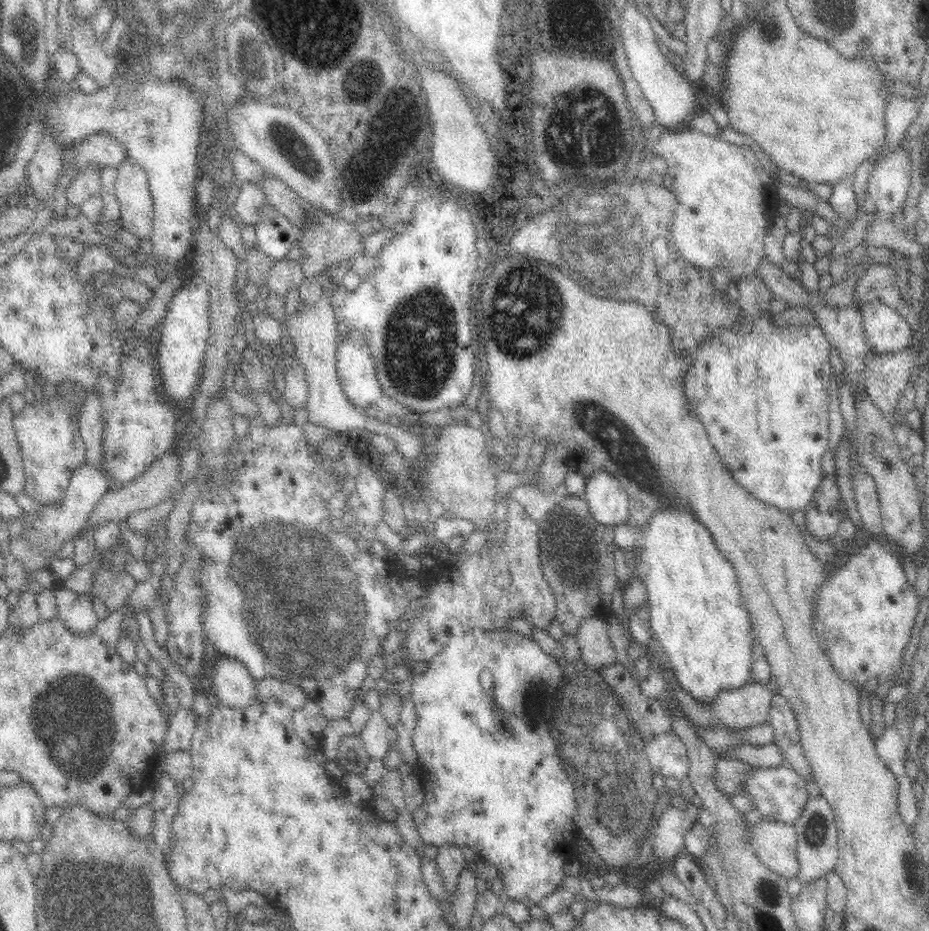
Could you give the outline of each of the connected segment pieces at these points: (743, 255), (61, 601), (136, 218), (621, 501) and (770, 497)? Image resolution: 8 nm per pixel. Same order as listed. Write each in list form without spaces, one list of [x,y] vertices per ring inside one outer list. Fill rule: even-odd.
[[[662,127],[662,136],[653,144],[653,155],[666,161],[666,173],[672,177],[671,191],[677,199],[677,208],[671,226],[672,242],[678,256],[702,270],[726,268],[733,280],[738,276],[753,274],[758,268],[758,260],[764,256],[765,236],[770,226],[766,207],[770,194],[775,193],[774,175],[764,171],[758,157],[748,145],[732,144],[718,136],[688,130],[674,130]]]
[[[52,585],[52,589],[55,591],[56,599],[56,610],[57,610],[57,620],[71,633],[75,636],[90,636],[90,634],[96,634],[97,624],[100,623],[100,619],[97,613],[93,609],[93,600],[89,595],[78,594],[68,590],[55,589],[55,585]]]
[[[125,159],[117,169],[115,195],[123,228],[139,239],[148,239],[153,223],[153,204],[146,173],[142,170],[134,162]]]
[[[594,472],[587,478],[583,498],[586,517],[602,526],[619,526],[628,519],[628,496],[618,480],[606,472]]]
[[[745,312],[738,314],[738,318],[734,318],[734,322],[726,324],[726,326],[718,326],[714,332],[710,332],[706,336],[706,340],[702,344],[696,346],[696,350],[689,355],[687,370],[682,382],[684,389],[684,397],[690,409],[690,413],[700,418],[700,422],[706,428],[706,434],[710,438],[710,444],[714,446],[716,454],[720,456],[720,462],[728,468],[728,472],[732,474],[735,484],[738,484],[746,493],[750,494],[754,499],[762,502],[764,506],[770,506],[772,510],[778,510],[783,514],[792,516],[793,512],[806,511],[810,502],[813,502],[814,494],[818,486],[821,484],[821,466],[822,458],[828,451],[828,378],[830,378],[830,359],[829,355],[829,339],[825,336],[820,327],[804,325],[781,326],[776,323],[779,317],[772,312],[764,312],[758,314],[756,318],[746,318]]]

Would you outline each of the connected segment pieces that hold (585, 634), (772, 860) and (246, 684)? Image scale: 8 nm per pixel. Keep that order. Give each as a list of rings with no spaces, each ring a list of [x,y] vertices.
[[[605,617],[586,618],[574,636],[580,647],[580,659],[590,670],[598,670],[617,661]]]
[[[760,821],[750,828],[750,833],[750,846],[762,866],[780,878],[794,879],[798,874],[798,857],[793,825]]]
[[[220,654],[214,660],[209,674],[211,694],[216,695],[219,704],[242,708],[254,700],[254,696],[256,696],[255,680],[242,662]]]

